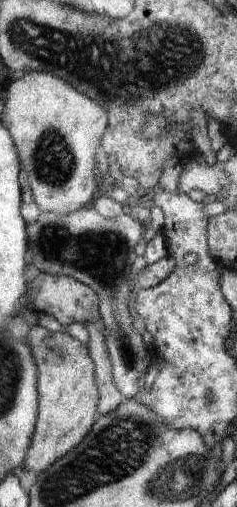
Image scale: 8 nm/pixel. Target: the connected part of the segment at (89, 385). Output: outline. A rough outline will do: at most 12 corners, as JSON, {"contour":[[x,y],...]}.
{"contour":[[28,332],[39,418],[25,458],[39,474],[91,432],[99,388],[88,348]]}

